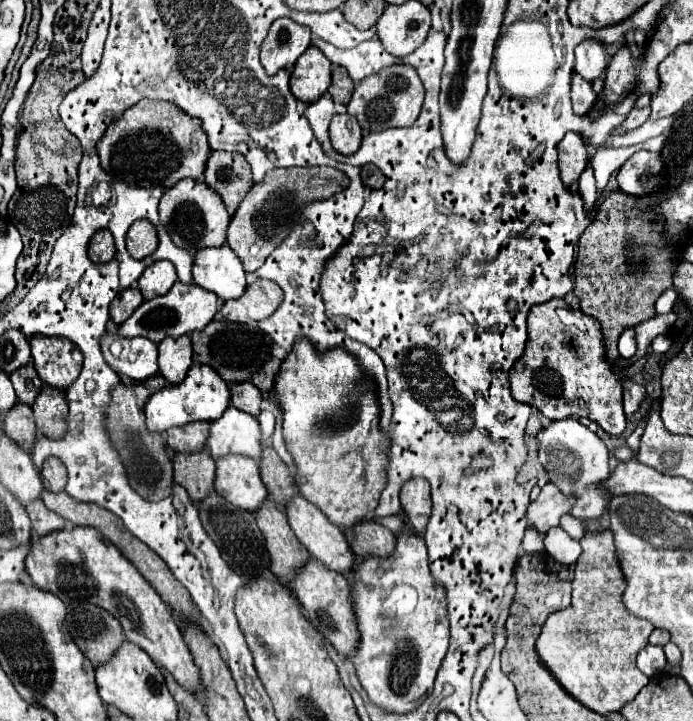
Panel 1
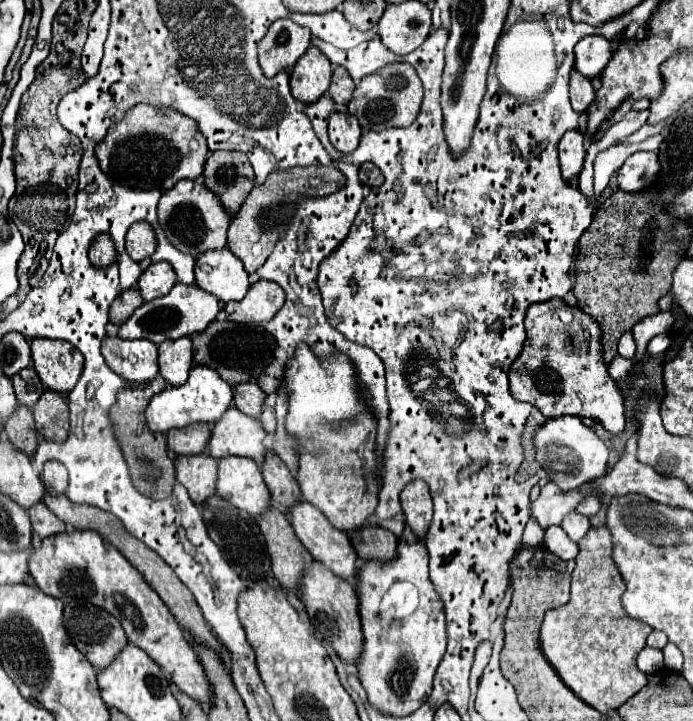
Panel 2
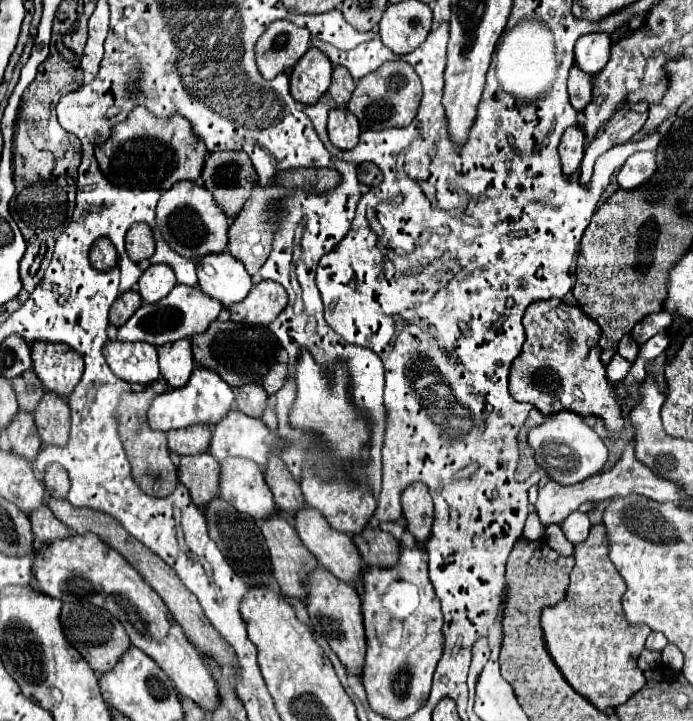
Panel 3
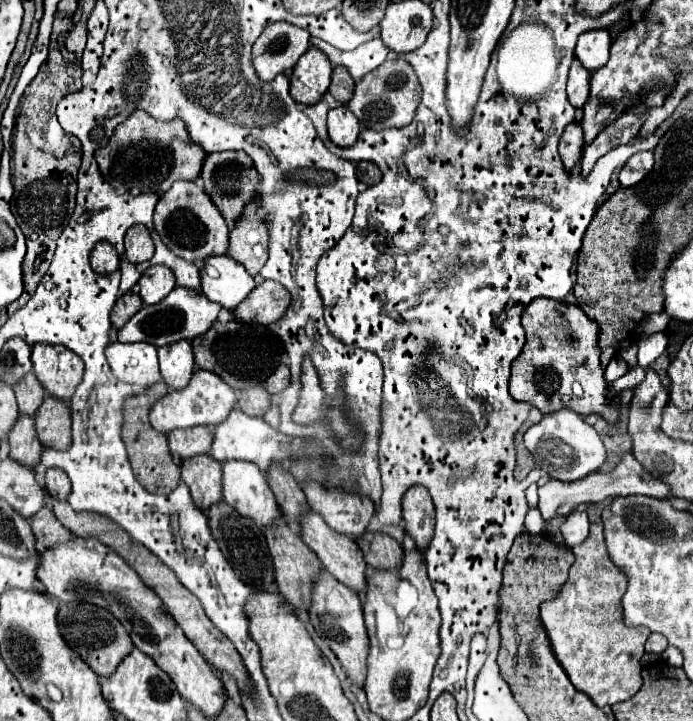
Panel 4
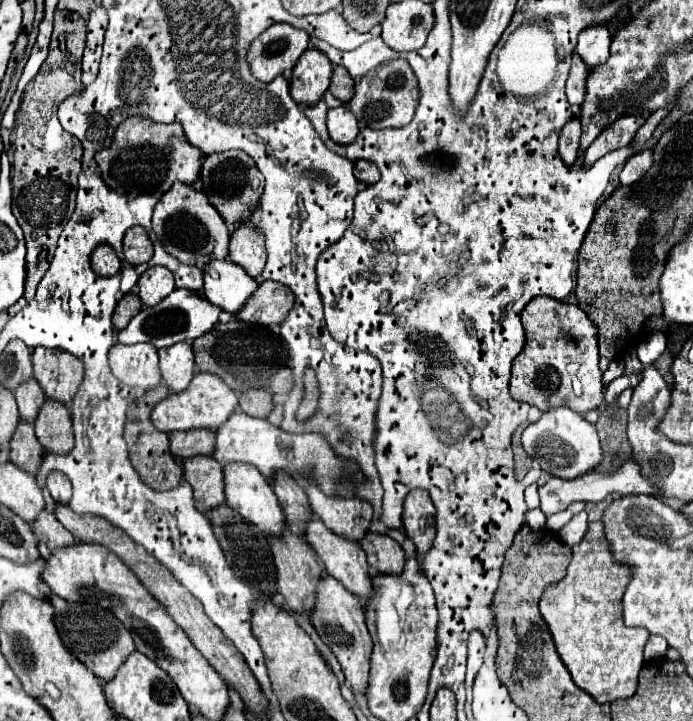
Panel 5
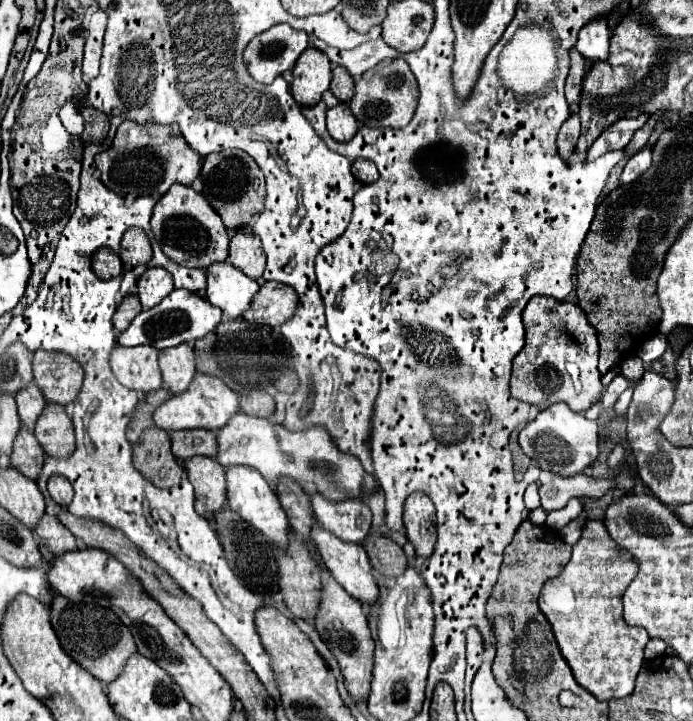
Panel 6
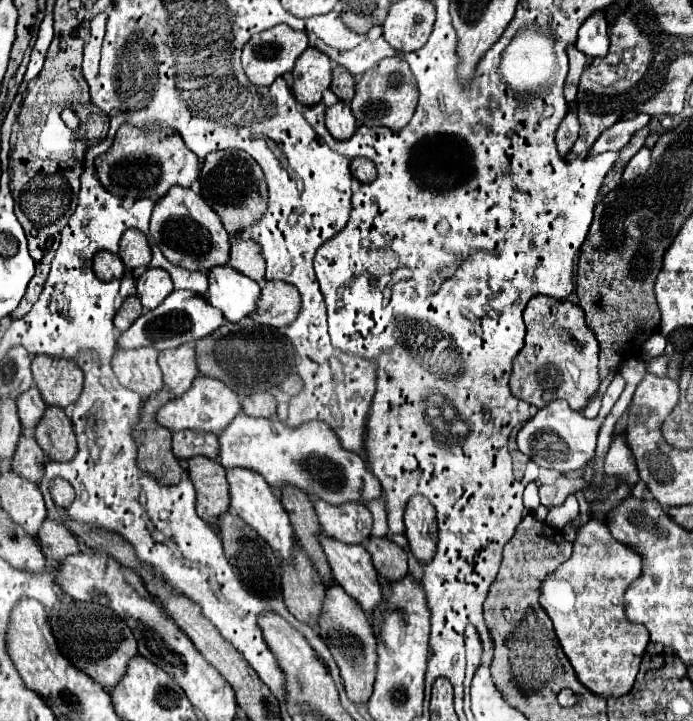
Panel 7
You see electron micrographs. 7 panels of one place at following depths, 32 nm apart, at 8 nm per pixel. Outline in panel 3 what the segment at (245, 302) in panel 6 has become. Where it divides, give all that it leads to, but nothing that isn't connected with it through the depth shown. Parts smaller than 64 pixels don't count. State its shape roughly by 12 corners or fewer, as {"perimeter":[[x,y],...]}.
{"perimeter":[[228,250],[200,258],[200,290],[242,302],[252,280]]}

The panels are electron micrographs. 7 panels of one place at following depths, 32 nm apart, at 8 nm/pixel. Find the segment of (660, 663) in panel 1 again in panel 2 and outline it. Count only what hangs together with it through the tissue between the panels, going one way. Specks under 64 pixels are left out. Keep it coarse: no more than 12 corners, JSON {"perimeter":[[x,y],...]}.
{"perimeter":[[646,646],[638,654],[638,668],[654,674],[664,668],[664,654]]}

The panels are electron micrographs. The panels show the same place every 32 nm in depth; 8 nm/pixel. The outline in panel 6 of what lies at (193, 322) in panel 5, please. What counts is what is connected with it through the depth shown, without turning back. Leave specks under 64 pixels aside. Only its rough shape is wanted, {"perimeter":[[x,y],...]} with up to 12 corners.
{"perimeter":[[172,290],[118,334],[120,346],[158,350],[220,324],[204,296]]}

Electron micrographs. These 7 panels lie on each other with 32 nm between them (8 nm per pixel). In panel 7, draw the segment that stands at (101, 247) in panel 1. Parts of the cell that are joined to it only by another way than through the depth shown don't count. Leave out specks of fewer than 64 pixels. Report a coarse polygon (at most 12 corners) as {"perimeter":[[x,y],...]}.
{"perimeter":[[100,250],[94,272],[100,280],[116,280],[126,272],[118,254]]}

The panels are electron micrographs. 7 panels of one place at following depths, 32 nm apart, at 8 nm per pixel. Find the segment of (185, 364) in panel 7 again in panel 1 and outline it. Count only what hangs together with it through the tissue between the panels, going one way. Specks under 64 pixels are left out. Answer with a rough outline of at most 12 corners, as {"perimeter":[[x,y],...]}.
{"perimeter":[[188,334],[158,344],[159,373],[182,382],[192,366]]}

